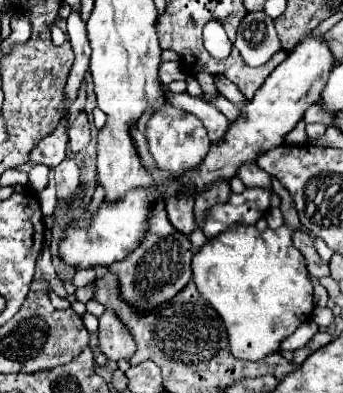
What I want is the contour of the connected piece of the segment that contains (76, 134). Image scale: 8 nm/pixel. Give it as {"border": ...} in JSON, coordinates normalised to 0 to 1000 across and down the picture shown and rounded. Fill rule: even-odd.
{"border":[[[242,285],[242,290],[230,290],[219,300],[219,310],[201,326],[201,372],[207,372],[213,387],[230,387],[230,382],[242,382],[259,366],[259,356],[265,356],[259,316],[254,316],[254,295]]]}

